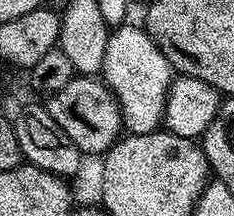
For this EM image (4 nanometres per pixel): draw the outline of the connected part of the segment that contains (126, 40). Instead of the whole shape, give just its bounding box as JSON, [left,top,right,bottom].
[102,23,174,135]

